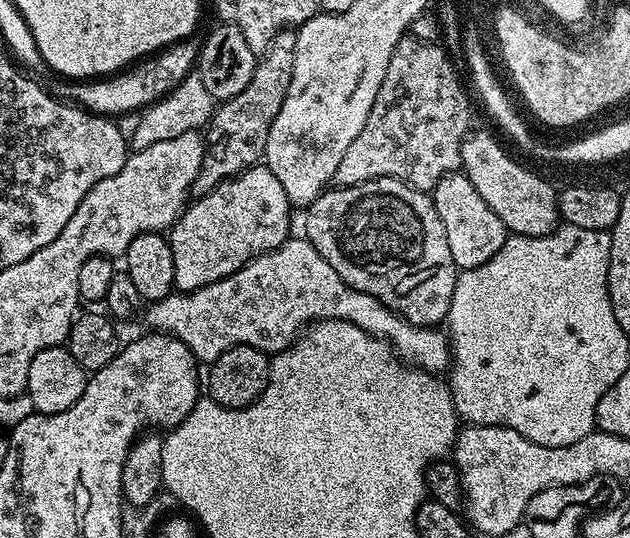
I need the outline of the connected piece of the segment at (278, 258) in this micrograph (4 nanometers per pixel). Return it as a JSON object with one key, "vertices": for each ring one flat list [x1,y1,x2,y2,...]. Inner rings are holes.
{"vertices":[[307,238,300,239,284,240,274,252,256,256,250,264,235,270,235,274,219,278,219,282,150,303,143,312,148,327,179,338,197,361,212,362,227,350,244,344,266,354,283,352,310,322,349,320,364,332,388,342,398,357,412,367,434,374,444,373,450,367,451,340,440,327,420,328,390,312,389,307,371,298,371,294,347,286,331,270,327,258]]}

